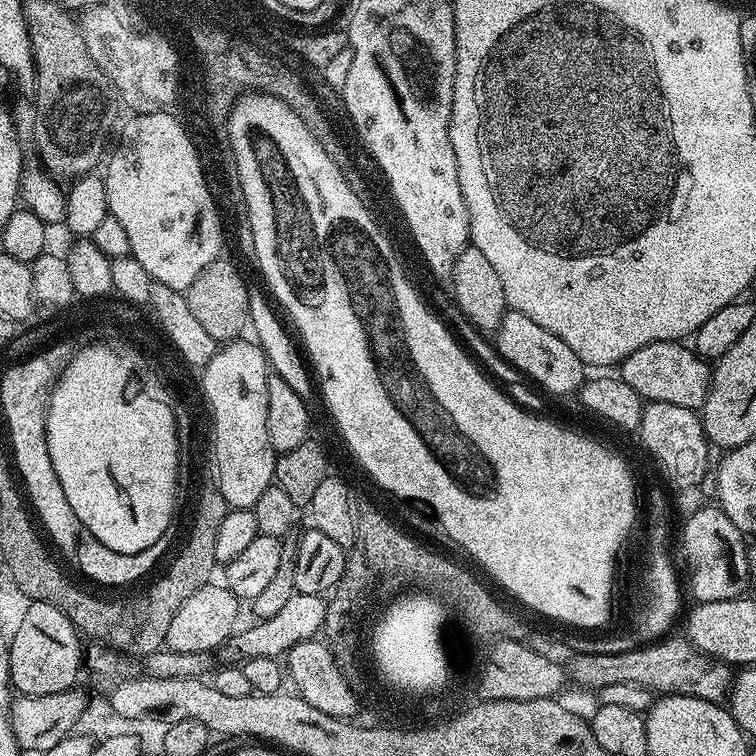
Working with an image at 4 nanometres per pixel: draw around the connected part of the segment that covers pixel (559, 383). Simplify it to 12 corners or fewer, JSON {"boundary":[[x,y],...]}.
{"boundary":[[505,312],[499,359],[556,396],[573,395],[586,366],[562,338]]}

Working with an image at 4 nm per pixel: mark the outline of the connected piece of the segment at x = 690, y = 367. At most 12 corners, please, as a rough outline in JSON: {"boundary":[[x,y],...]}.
{"boundary":[[650,342],[618,365],[641,401],[704,407],[709,361]]}

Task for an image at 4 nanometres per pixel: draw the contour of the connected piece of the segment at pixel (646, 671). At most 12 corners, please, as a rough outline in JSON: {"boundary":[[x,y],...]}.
{"boundary":[[686,638],[579,653],[570,680],[723,701],[734,672]]}

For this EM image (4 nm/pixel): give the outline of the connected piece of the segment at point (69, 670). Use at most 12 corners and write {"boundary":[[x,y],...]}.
{"boundary":[[46,602],[11,633],[9,678],[22,696],[67,692],[81,633]]}

